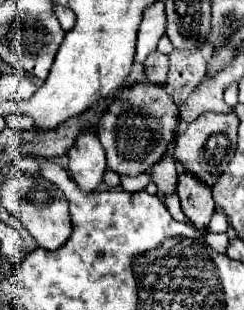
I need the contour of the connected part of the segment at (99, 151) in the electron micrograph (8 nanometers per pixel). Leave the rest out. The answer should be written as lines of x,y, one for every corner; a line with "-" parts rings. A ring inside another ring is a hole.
85,129
75,139
75,145
67,151
69,157
69,171
75,183
91,193
99,187
105,173
105,151
99,143
99,137

